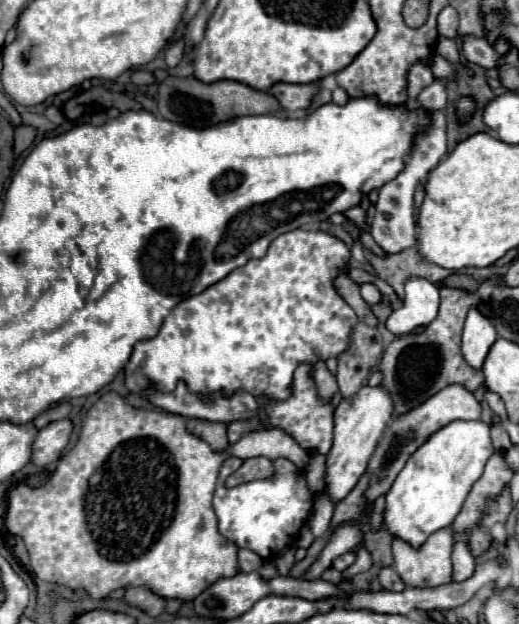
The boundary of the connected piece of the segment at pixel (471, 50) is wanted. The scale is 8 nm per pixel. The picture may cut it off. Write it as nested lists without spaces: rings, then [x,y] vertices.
[[[463,35],[463,55],[467,57],[467,61],[477,63],[485,69],[489,67],[497,67],[497,51],[487,43],[485,37],[475,37],[475,35]]]

